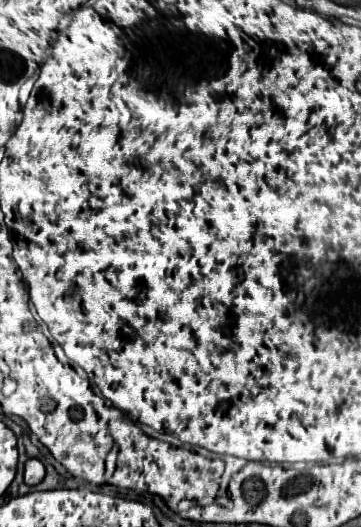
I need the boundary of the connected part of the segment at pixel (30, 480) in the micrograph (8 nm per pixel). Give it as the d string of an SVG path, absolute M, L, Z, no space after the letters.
M28 459L24 465L26 485L38 485L44 479L44 465L38 459Z

